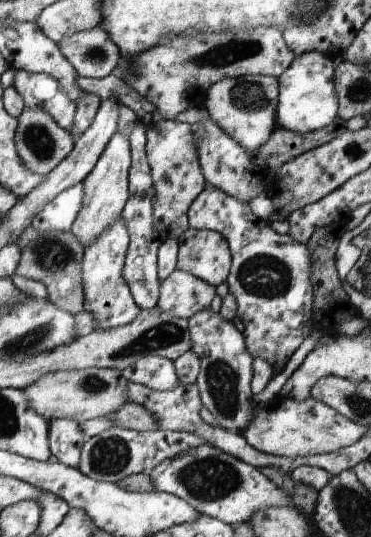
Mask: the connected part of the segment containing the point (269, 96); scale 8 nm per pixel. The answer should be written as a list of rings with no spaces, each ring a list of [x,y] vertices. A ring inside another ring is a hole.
[[[245,75],[232,79],[223,79],[218,83],[210,85],[205,94],[205,114],[213,119],[215,124],[233,138],[237,144],[240,144],[247,152],[253,153],[259,147],[262,147],[277,128],[277,108],[278,96],[281,90],[281,82],[278,77],[273,75]]]

